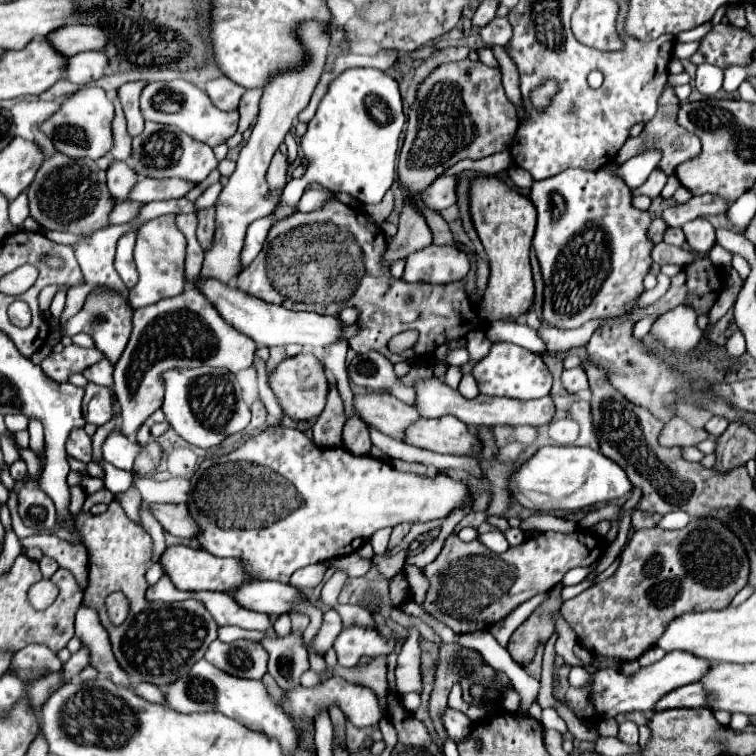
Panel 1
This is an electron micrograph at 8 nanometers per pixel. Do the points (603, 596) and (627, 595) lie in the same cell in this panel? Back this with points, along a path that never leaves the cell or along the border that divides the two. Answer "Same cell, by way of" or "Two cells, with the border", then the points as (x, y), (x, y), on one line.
Same cell, by way of (615, 592)

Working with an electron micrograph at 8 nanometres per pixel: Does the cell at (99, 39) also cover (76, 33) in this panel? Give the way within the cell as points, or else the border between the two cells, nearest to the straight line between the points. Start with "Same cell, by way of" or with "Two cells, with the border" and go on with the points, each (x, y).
Same cell, by way of (87, 38)

